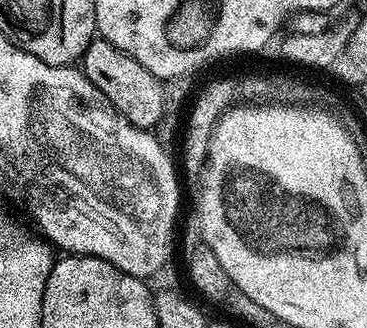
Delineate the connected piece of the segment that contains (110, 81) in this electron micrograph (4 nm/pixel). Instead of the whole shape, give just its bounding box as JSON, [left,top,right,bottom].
[81,37,162,130]

